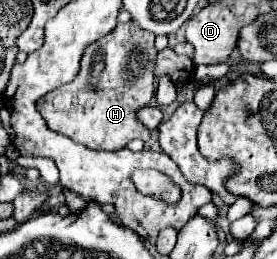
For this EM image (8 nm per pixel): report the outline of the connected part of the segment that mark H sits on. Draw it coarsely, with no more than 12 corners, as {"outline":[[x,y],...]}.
{"outline":[[135,21],[89,43],[41,99],[47,127],[117,151],[149,129],[155,35]]}

